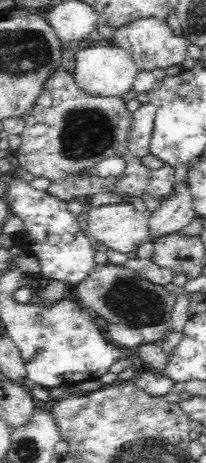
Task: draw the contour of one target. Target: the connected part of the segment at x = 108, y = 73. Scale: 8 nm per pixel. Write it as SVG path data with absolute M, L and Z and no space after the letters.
M86 42L86 45L76 53L77 70L74 76L78 86L87 95L103 98L121 98L123 94L133 91L133 84L140 71L132 55L125 49L97 46L96 43Z

